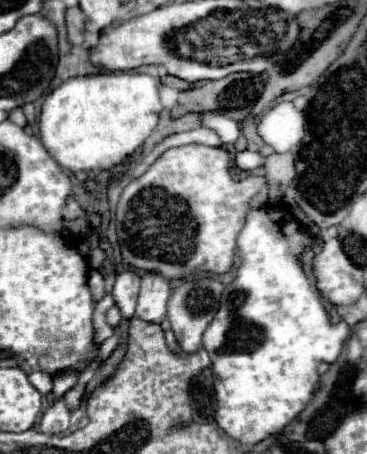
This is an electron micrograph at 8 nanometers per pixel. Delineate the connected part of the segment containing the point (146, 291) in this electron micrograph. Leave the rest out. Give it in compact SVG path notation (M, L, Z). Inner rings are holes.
M145 271L135 315L143 321L161 323L165 313L167 313L165 305L167 305L169 295L171 295L169 279L157 271Z

